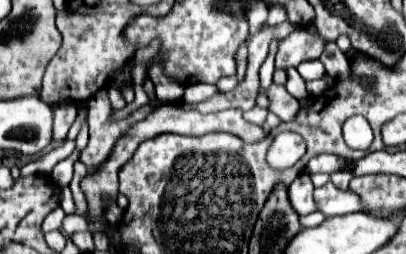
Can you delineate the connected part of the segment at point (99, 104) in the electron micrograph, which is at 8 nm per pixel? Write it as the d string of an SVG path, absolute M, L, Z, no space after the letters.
M99 89L99 93L95 93L95 97L91 97L89 101L89 111L87 111L87 121L89 121L89 143L87 147L81 151L81 161L87 165L87 169L95 169L99 167L111 153L115 141L135 123L141 121L143 117L147 117L147 113L151 111L149 105L141 107L139 111L135 111L131 117L111 123L109 121L109 113L111 113L108 100L107 89Z

